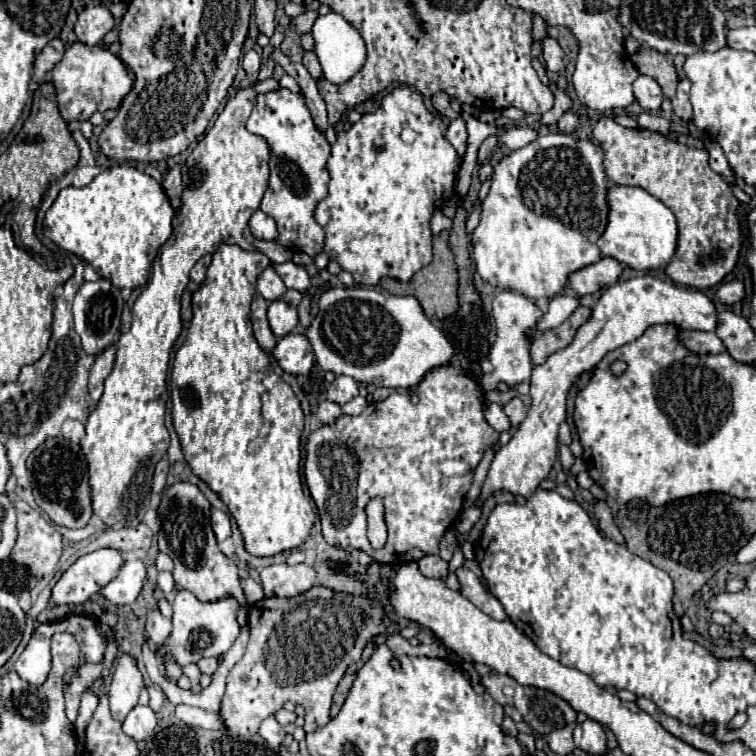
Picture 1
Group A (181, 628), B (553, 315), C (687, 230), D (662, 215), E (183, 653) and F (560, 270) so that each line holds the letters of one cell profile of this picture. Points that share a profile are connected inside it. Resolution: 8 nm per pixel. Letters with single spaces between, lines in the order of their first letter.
A E
B
C
D
F

